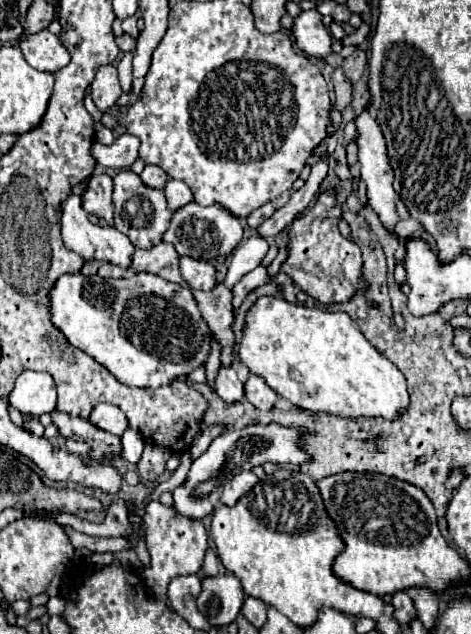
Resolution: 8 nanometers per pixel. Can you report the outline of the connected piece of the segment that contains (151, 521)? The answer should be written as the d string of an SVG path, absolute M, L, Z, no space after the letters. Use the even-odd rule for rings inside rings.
M151 502L145 508L143 526L145 526L143 538L145 538L147 550L151 554L151 566L143 570L145 588L151 596L163 598L167 602L167 584L171 582L171 578L183 576L183 574L197 574L201 570L205 552L209 548L207 530L203 528L203 524L199 520L183 518L183 516L175 514L173 508L163 506L159 502Z

